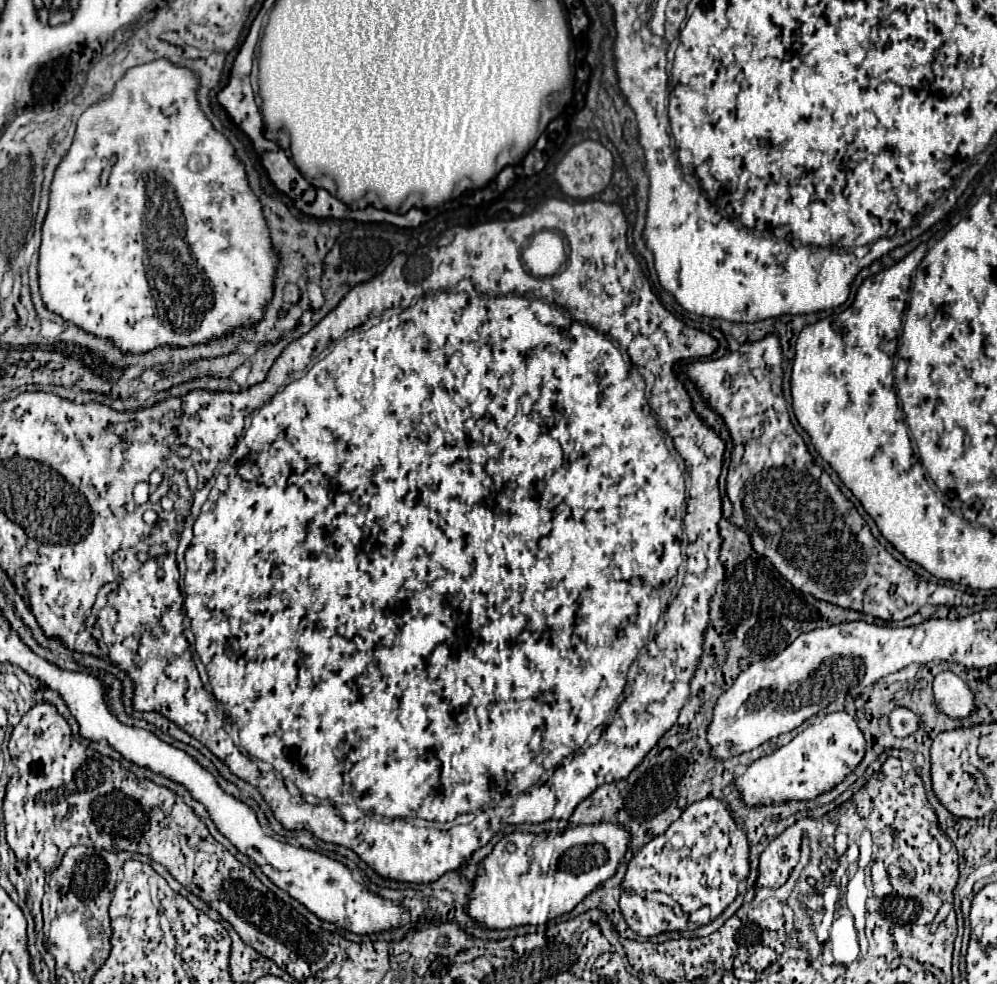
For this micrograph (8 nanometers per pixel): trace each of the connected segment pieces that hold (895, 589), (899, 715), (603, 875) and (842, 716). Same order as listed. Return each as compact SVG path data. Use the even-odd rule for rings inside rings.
M766 335L766 337L760 339L760 341L746 341L746 343L742 343L738 351L728 351L728 353L726 353L724 357L720 357L720 359L694 361L694 363L688 363L688 365L684 367L684 373L690 377L690 381L694 381L696 389L700 391L700 395L702 395L702 399L708 403L708 407L710 407L712 411L716 411L716 413L724 419L724 425L726 425L728 431L730 431L732 443L734 443L736 447L742 447L742 459L740 459L740 463L732 463L732 467L730 467L730 471L728 471L728 477L726 477L726 495L728 495L728 499L732 501L732 509L734 509L734 511L732 511L732 517L730 517L732 525L736 525L736 527L740 527L740 529L744 529L744 531L748 533L750 543L752 543L752 549L754 549L758 555L766 557L766 559L776 567L776 571L778 571L788 583L792 583L794 589L798 589L798 591L802 591L802 593L808 593L808 595L812 595L812 597L816 597L816 599L820 599L820 601L828 601L828 603L838 605L838 607L850 607L850 609L854 609L854 611L868 613L868 615L878 617L878 619L884 619L884 621L890 621L890 619L892 619L892 621L902 621L902 619L906 619L906 617L918 613L918 609L924 607L924 605L948 605L948 607L960 605L962 591L958 591L958 589L954 589L954 587L948 587L948 585L930 583L930 581L926 581L924 577L916 575L910 567L906 567L906 565L902 565L900 561L896 561L896 559L884 549L884 545L880 545L880 541L874 539L874 535L870 533L870 527L866 525L866 521L860 517L860 513L856 511L856 507L842 495L842 491L840 491L838 485L830 479L830 475L824 473L822 467L816 467L812 455L808 453L808 447L806 447L804 439L796 433L796 429L794 429L794 425L790 423L790 417L788 417L786 401L784 401L784 397L782 396L784 375L783 362L784 358L782 349L780 349L778 337L776 337L776 335Z
M898 707L890 714L889 723L894 736L906 738L918 729L920 718L913 711Z
M602 823L602 825L580 825L578 829L550 831L550 833L540 833L540 835L514 831L514 833L506 835L506 837L502 837L502 839L494 845L492 853L486 855L486 857L478 863L478 869L480 869L480 871L478 871L476 879L472 881L472 889L468 891L468 903L464 905L464 911L466 911L466 915L472 917L474 923L486 925L486 929L510 929L510 927L520 927L520 925L544 925L546 921L550 921L550 919L556 919L556 917L560 917L560 915L564 915L564 913L570 913L586 895L590 895L598 885L602 885L606 879L610 879L610 877L616 873L616 867L618 867L620 859L622 859L624 853L626 853L626 841L628 841L628 837L630 837L630 835L628 835L620 825L606 825L606 823Z
M846 711L830 713L798 733L788 745L750 763L744 775L734 777L734 785L748 807L810 801L842 783L858 767L864 759L866 744L854 718Z

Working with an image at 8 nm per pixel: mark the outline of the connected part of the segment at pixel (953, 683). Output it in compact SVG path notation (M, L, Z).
M952 671L934 677L934 701L936 707L952 719L966 719L976 711L972 689Z

